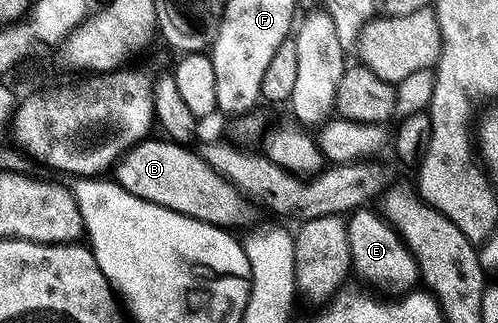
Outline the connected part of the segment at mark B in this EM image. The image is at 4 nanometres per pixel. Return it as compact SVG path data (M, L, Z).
M164 137L156 138L145 139L120 158L114 168L114 179L122 189L134 193L134 197L142 201L162 205L215 227L237 229L251 221L252 203L249 196L219 175L199 153L191 151L191 146L173 143Z

